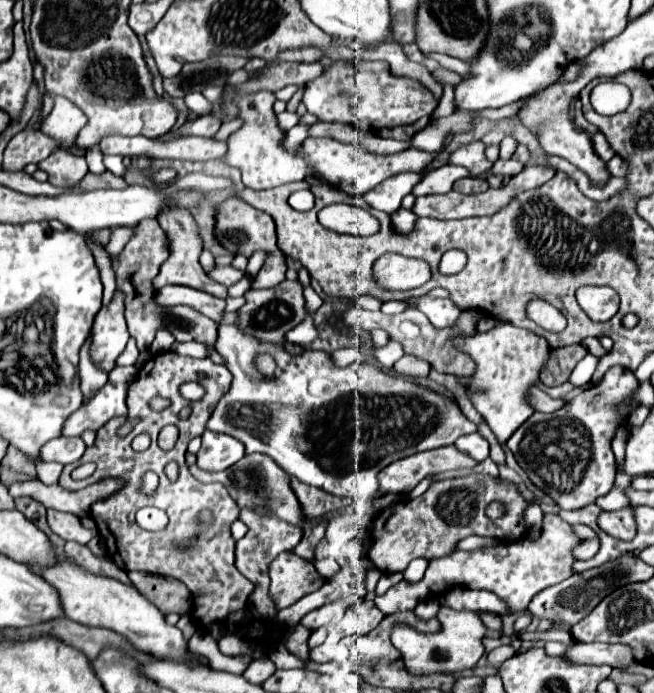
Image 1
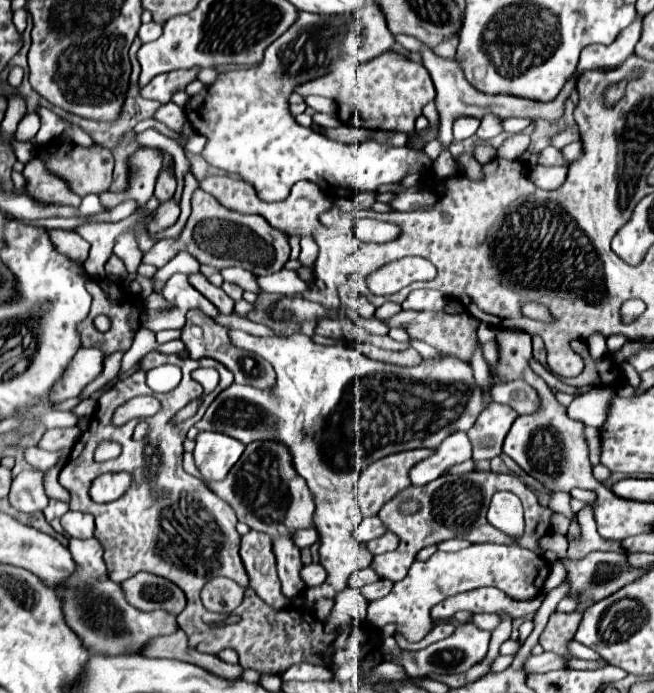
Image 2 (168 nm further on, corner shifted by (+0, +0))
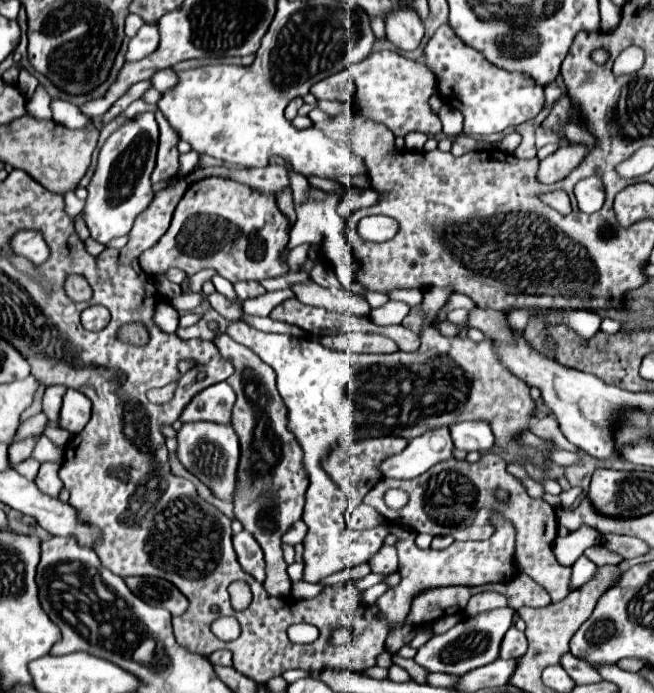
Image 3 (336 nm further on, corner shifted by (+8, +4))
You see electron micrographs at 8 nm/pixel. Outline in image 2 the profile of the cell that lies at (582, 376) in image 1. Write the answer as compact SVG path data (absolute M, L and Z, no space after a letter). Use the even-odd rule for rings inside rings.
M591 333L591 337L587 337L587 345L589 345L591 357L599 359L599 357L607 355L607 345L605 345L603 333Z

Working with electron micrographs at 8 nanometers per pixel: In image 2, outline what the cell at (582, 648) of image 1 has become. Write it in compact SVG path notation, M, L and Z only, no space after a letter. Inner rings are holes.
M555 653L531 655L523 663L523 671L525 673L547 673L547 671L553 671L553 669L563 669L563 667L567 667L565 661L559 655L555 655Z

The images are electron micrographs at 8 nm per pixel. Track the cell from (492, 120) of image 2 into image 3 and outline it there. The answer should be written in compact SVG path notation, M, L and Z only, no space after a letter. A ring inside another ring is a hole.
M441 25L429 39L423 59L437 77L437 91L445 105L463 113L463 133L471 137L503 133L507 127L521 125L537 117L543 109L543 87L521 73L507 73L487 63L479 51L465 45L449 25Z

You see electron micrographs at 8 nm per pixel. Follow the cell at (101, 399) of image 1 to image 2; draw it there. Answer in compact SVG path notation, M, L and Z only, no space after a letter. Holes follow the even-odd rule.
M77 427L71 429L47 429L45 435L39 441L41 449L47 451L59 451L59 449L71 449L75 445L75 441L79 439L81 431Z

